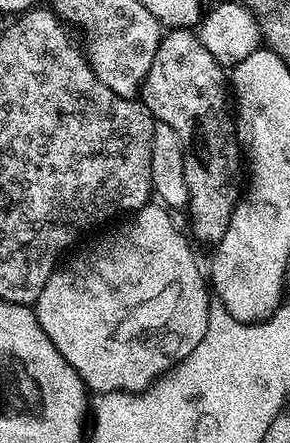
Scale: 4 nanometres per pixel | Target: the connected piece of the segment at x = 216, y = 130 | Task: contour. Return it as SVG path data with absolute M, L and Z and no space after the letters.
M193 28L189 29L170 29L165 34L160 43L160 47L156 51L156 59L152 59L152 67L148 67L148 75L146 81L142 85L140 94L141 104L145 105L151 117L155 122L163 121L168 123L168 127L172 127L172 131L176 131L176 135L180 135L180 143L182 144L182 158L184 159L184 183L188 183L188 214L190 213L190 229L194 232L193 240L195 242L203 241L204 244L210 247L217 246L220 239L224 239L224 231L228 231L228 223L232 219L232 211L238 203L240 196L240 185L238 189L238 176L243 176L244 173L244 157L240 152L240 142L236 132L236 121L232 116L232 109L226 106L226 93L228 97L228 73L227 70L217 61L212 59L211 53L208 52L208 47L204 47L204 43L200 43L197 32Z

